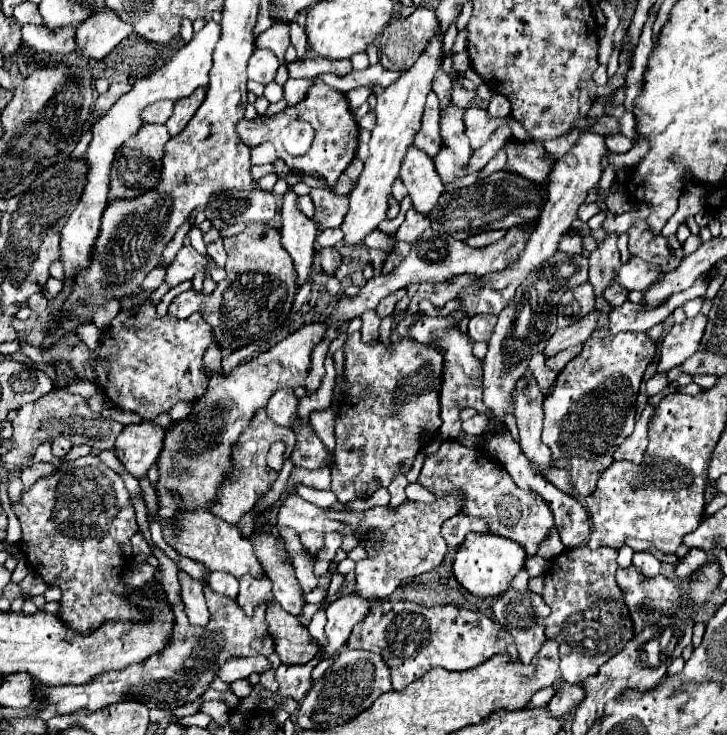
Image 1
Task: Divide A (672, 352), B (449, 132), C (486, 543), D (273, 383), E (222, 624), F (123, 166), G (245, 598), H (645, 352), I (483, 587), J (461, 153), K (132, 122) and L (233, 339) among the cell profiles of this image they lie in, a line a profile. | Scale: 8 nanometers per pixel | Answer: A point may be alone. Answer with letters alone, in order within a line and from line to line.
A
B J
C I
D
E
F
G
H
K
L

